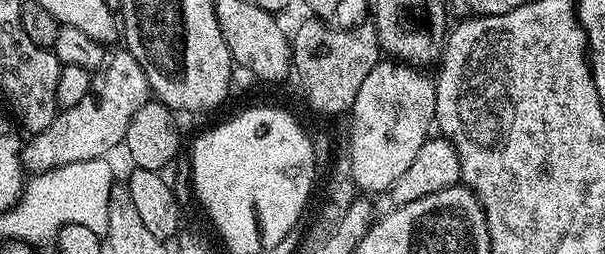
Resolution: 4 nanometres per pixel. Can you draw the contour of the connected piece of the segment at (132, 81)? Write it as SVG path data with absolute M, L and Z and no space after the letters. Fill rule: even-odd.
M118 47L106 58L105 65L93 74L90 93L76 103L76 107L61 110L58 118L44 131L33 134L22 147L22 168L27 174L35 175L49 169L84 160L105 158L126 139L128 123L132 115L140 111L146 101L151 100L150 84L136 59L125 47Z

